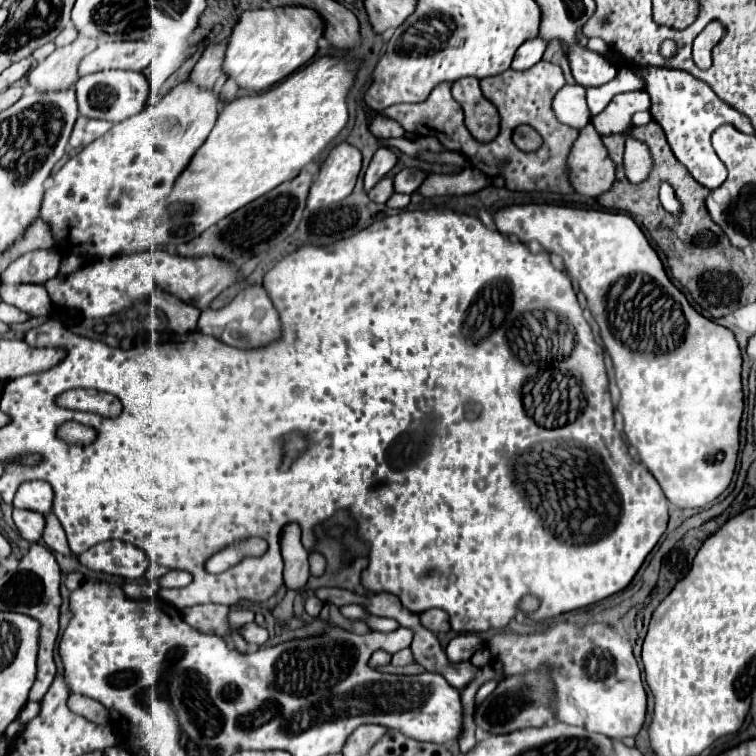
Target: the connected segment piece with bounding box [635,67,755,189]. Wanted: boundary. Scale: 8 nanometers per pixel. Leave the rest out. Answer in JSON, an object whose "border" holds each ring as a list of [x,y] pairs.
{"border":[[[653,67],[636,69],[635,73],[647,81],[645,91],[651,95],[651,117],[663,127],[677,161],[687,167],[697,183],[705,185],[707,189],[719,187],[727,179],[727,169],[711,147],[711,133],[719,125],[731,123],[739,131],[751,135],[755,129],[749,125],[749,119],[745,115],[739,115],[733,107],[725,105],[713,91],[709,91],[709,85],[697,81],[695,77],[689,77],[689,73]]]}

